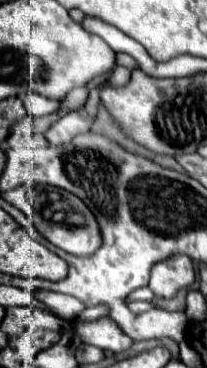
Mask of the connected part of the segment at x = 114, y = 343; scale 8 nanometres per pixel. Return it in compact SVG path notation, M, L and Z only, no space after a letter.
M101 317L93 323L77 323L77 335L83 343L95 345L109 351L127 351L131 347L131 339L121 333L119 327L107 317Z

